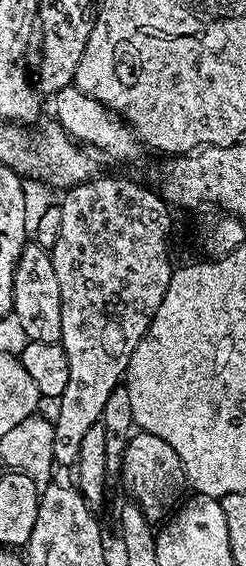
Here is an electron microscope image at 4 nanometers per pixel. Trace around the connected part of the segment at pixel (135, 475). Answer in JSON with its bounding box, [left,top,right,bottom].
[120,431,187,525]

